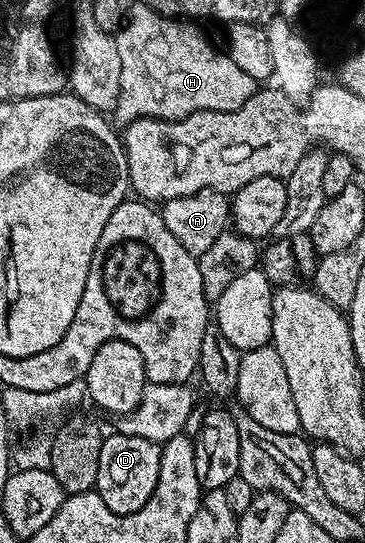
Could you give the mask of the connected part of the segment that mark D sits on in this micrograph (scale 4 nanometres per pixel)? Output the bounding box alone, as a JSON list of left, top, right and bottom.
[95,434,161,516]

